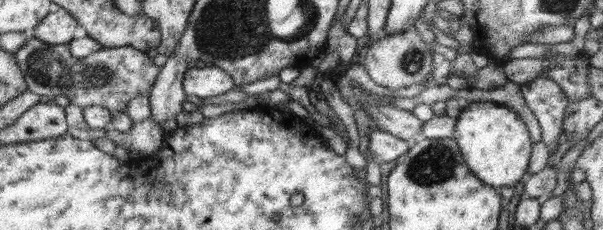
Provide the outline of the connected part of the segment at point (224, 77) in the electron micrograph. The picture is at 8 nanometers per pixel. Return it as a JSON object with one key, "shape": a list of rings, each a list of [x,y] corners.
{"shape":[[[210,65],[204,68],[188,68],[184,76],[185,80],[182,84],[186,94],[198,96],[198,98],[220,96],[236,86],[236,82],[233,82],[233,77],[229,73]]]}

